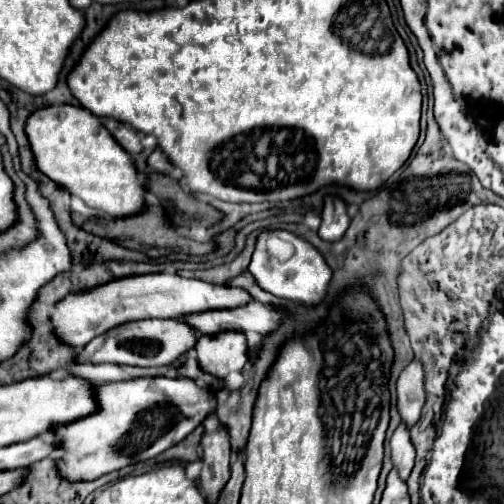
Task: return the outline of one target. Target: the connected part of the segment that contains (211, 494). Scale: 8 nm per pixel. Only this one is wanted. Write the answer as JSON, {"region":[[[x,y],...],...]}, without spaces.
{"region":[[[219,424],[215,432],[205,432],[201,436],[201,488],[207,494],[209,502],[215,502],[221,488],[229,480],[229,432],[225,424]]]}

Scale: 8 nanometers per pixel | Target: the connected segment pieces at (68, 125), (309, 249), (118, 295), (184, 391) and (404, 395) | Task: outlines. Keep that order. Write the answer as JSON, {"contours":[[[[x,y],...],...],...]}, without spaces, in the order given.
{"contours":[[[[55,104],[39,108],[27,118],[25,134],[37,168],[81,198],[87,206],[103,210],[111,218],[131,216],[143,210],[145,184],[137,180],[131,156],[113,140],[101,120],[81,106]]],[[[267,230],[257,236],[249,272],[265,292],[299,304],[319,304],[325,298],[331,280],[331,268],[325,258],[307,240],[287,230]]],[[[173,272],[123,276],[113,282],[93,286],[91,290],[81,290],[65,296],[53,310],[51,324],[53,332],[71,348],[83,348],[95,336],[107,330],[143,318],[181,318],[185,314],[217,310],[217,308],[237,308],[251,302],[251,296],[241,288],[231,288],[225,284],[207,284],[201,280],[187,280]]],[[[133,378],[121,382],[95,382],[93,386],[97,392],[97,412],[75,420],[73,424],[61,424],[61,428],[53,430],[57,448],[61,450],[61,456],[57,458],[57,472],[61,472],[61,476],[69,482],[97,480],[129,464],[155,458],[193,432],[209,414],[215,412],[217,406],[213,392],[209,388],[199,388],[189,378]]],[[[413,360],[397,380],[399,414],[407,426],[413,426],[421,418],[421,410],[427,400],[425,370],[419,360]]]]}

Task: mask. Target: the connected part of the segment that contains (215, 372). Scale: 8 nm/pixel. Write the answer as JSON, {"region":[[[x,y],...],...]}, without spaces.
{"region":[[[241,332],[201,336],[195,344],[195,352],[201,370],[217,378],[225,378],[229,372],[241,372],[249,360],[247,338]]]}

